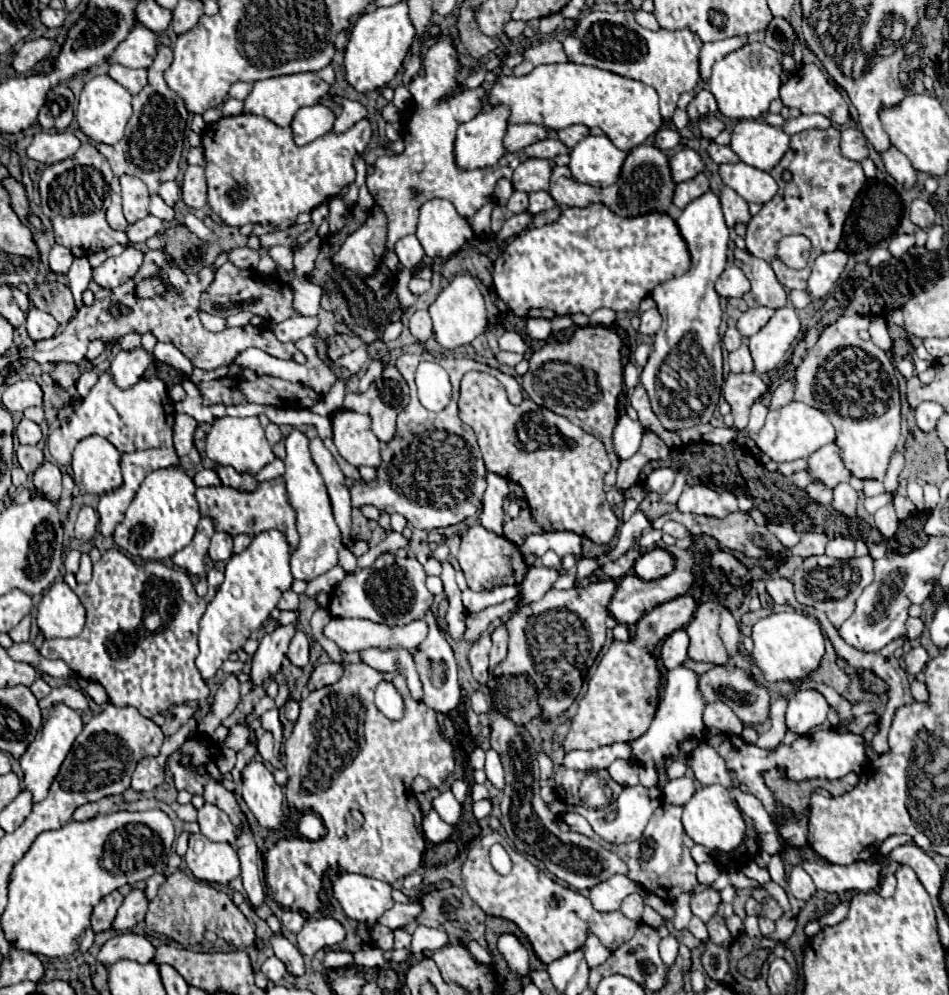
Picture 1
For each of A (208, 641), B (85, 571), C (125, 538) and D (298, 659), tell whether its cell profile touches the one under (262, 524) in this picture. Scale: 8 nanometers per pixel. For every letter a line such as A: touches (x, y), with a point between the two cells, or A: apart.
A: touches (277, 530)
B: apart
C: touches (197, 502)
D: apart

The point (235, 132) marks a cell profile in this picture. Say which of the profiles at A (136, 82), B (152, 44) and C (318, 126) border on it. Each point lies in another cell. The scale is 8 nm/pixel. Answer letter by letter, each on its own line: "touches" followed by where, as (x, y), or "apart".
A: apart
B: apart
C: touches (308, 142)

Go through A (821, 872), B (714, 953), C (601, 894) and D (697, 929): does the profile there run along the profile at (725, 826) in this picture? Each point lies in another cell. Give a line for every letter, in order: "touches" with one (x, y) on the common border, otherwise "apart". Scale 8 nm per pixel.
A: apart
B: apart
C: apart
D: apart

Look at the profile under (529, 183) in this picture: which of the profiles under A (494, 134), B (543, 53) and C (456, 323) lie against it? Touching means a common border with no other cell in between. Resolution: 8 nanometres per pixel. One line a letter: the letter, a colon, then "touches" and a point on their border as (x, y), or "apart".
A: apart
B: apart
C: apart

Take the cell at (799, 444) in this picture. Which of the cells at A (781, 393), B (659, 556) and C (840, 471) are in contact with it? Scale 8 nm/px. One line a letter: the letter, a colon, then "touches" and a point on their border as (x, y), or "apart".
A: touches (781, 405)
B: apart
C: touches (819, 448)

